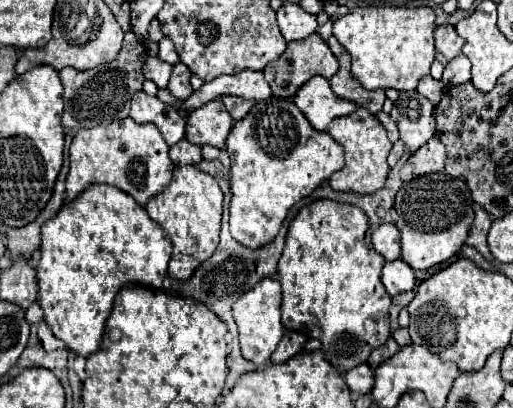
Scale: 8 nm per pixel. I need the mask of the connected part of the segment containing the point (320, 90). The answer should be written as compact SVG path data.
M314 75L308 83L304 83L296 91L294 103L306 115L310 125L318 131L326 131L328 123L334 117L350 115L358 109L356 103L336 97L330 89L328 79L322 75Z

